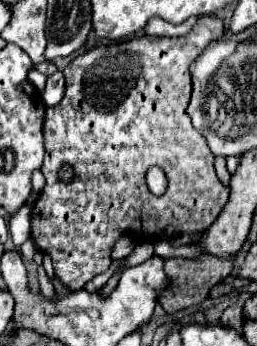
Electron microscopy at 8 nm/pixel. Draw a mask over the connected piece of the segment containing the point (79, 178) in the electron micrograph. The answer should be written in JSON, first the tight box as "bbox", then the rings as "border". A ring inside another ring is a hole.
{"bbox":[32,16,230,290],"border":[[[200,16],[198,24],[194,26],[194,30],[184,36],[184,38],[132,38],[126,42],[118,42],[112,46],[102,46],[102,48],[94,48],[90,52],[84,52],[80,56],[76,56],[66,68],[64,68],[64,76],[66,76],[66,94],[62,98],[60,104],[46,108],[46,118],[44,118],[44,138],[46,138],[46,156],[44,156],[44,164],[42,164],[42,174],[46,178],[46,186],[40,192],[38,202],[32,208],[32,240],[36,244],[36,248],[44,254],[48,254],[52,258],[54,264],[54,272],[56,278],[68,288],[68,290],[82,290],[82,286],[92,280],[96,274],[108,270],[108,266],[112,264],[112,248],[116,244],[116,240],[120,236],[130,236],[136,242],[156,242],[160,238],[164,240],[172,240],[176,236],[182,234],[200,234],[204,230],[208,230],[212,226],[212,222],[218,218],[218,214],[222,212],[224,204],[228,202],[230,196],[230,186],[222,184],[214,172],[214,154],[210,152],[206,138],[194,130],[194,126],[190,124],[190,116],[186,114],[186,106],[190,102],[190,90],[192,90],[192,78],[190,78],[190,64],[198,58],[198,54],[208,46],[208,42],[220,38],[224,34],[224,24],[220,18],[216,16]],[[158,164],[168,178],[168,190],[164,196],[154,196],[150,194],[148,186],[146,186],[146,170],[150,166]],[[62,166],[70,166],[74,170],[74,178],[72,182],[62,182],[58,172]]]}

